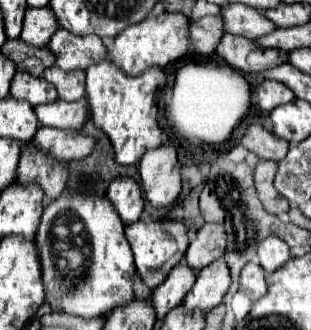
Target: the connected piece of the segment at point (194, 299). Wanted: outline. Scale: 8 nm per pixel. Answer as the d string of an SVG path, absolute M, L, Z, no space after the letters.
M220 257L198 273L194 287L188 291L182 305L186 309L202 309L206 313L222 303L224 295L230 289L230 283L230 267L224 257Z

